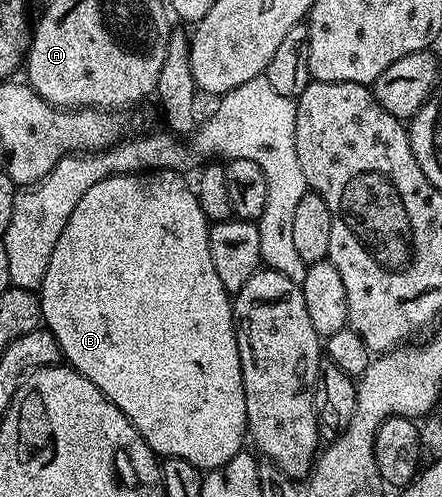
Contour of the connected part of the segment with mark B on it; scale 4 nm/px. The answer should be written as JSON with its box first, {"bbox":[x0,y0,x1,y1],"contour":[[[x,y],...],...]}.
{"bbox":[40,169,248,469],"contour":[[[159,169],[153,173],[108,177],[107,179],[99,181],[96,185],[92,185],[92,189],[88,189],[88,193],[84,193],[84,197],[80,197],[80,205],[76,205],[76,209],[72,209],[72,217],[68,217],[68,225],[64,225],[64,233],[60,233],[60,241],[56,241],[56,249],[52,249],[52,257],[46,266],[44,281],[40,288],[42,323],[44,324],[45,330],[51,331],[56,337],[56,341],[62,350],[62,359],[65,360],[69,366],[73,367],[74,370],[79,371],[84,377],[88,377],[88,381],[92,381],[92,385],[96,385],[107,395],[112,401],[112,405],[116,405],[130,418],[134,428],[142,434],[142,439],[153,451],[155,451],[155,453],[159,456],[169,457],[171,459],[192,461],[192,465],[196,465],[200,469],[213,469],[220,465],[224,465],[234,454],[243,450],[244,440],[248,435],[248,428],[246,426],[246,398],[244,397],[244,385],[242,384],[240,353],[238,352],[238,342],[236,341],[236,333],[234,332],[234,308],[232,306],[232,299],[224,289],[224,285],[220,285],[220,276],[216,274],[216,269],[212,266],[212,253],[208,249],[210,229],[207,217],[202,211],[202,206],[198,204],[198,196],[192,190],[191,184],[189,187],[189,185],[177,175],[178,173],[179,172],[174,169]]]}

